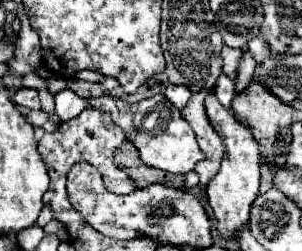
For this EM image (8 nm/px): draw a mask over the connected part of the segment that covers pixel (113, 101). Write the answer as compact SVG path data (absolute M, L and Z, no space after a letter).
M104 95L98 99L90 99L90 103L92 107L112 113L114 123L126 131L128 139L140 151L140 159L150 167L164 169L168 173L188 173L204 157L194 137L194 131L190 129L190 123L186 123L182 113L164 95L154 95L138 103L126 103L118 97Z

